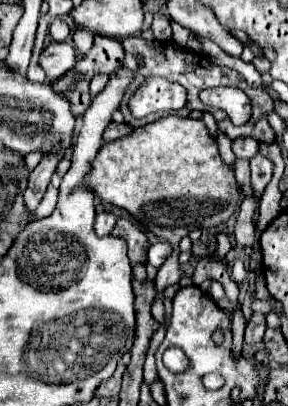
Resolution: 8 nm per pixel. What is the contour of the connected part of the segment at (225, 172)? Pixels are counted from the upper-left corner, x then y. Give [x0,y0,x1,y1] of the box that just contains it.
[84,116,240,292]

